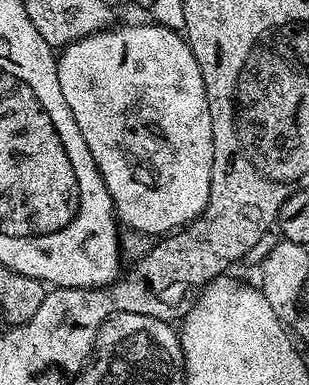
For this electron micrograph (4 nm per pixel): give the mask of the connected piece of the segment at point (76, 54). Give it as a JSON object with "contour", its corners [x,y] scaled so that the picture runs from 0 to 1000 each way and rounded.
{"contour":[[[537,68],[350,73],[233,109],[184,156],[191,229],[333,457],[395,590],[447,610],[544,613],[631,574],[676,530],[689,356],[657,197],[612,112]]]}

